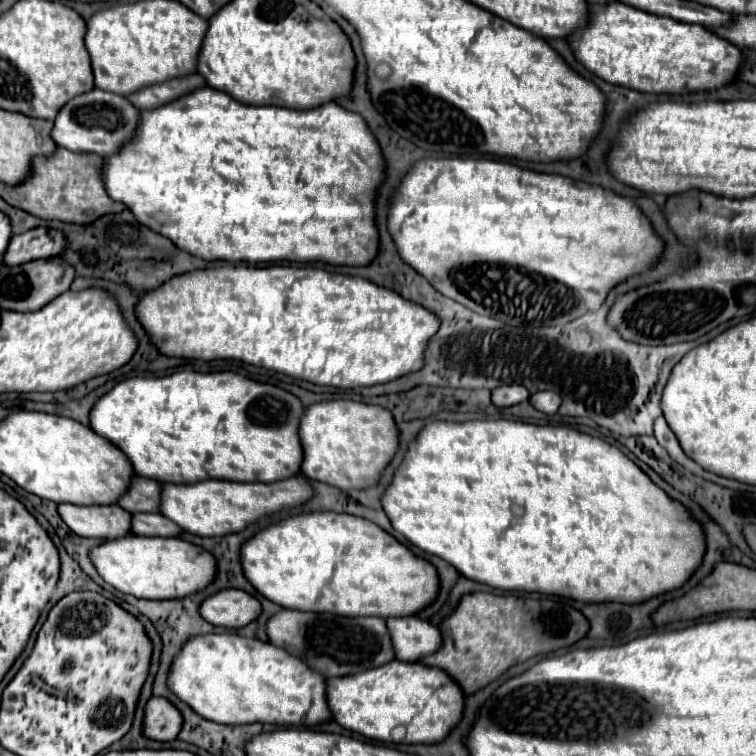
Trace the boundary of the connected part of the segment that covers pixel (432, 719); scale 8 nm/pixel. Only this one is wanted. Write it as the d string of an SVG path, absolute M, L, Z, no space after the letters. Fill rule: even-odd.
M398 659L356 675L326 679L326 701L332 719L340 727L386 743L392 741L392 729L404 727L406 735L402 743L412 745L442 741L458 723L464 707L460 687L446 671Z

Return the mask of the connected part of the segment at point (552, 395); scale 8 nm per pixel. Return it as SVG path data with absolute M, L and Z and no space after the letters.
M538 391L530 397L530 403L546 415L554 415L562 405L562 397L556 391Z

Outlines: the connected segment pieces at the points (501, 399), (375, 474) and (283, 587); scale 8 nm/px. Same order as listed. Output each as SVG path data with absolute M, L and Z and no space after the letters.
M502 385L492 391L492 403L496 407L510 407L510 405L526 401L528 397L530 397L530 393L522 385Z
M320 401L304 409L298 425L304 451L302 473L338 489L366 489L376 483L398 447L398 431L390 411L356 401Z
M334 511L300 513L260 529L240 547L240 565L244 577L252 587L280 607L294 607L298 611L330 611L336 615L376 615L388 619L390 615L414 615L426 607L438 591L436 569L416 557L408 547L398 543L378 525Z

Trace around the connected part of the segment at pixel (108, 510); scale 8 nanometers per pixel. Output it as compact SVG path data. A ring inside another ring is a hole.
M56 505L60 519L80 537L110 539L126 535L130 527L130 513L120 511L118 505Z

